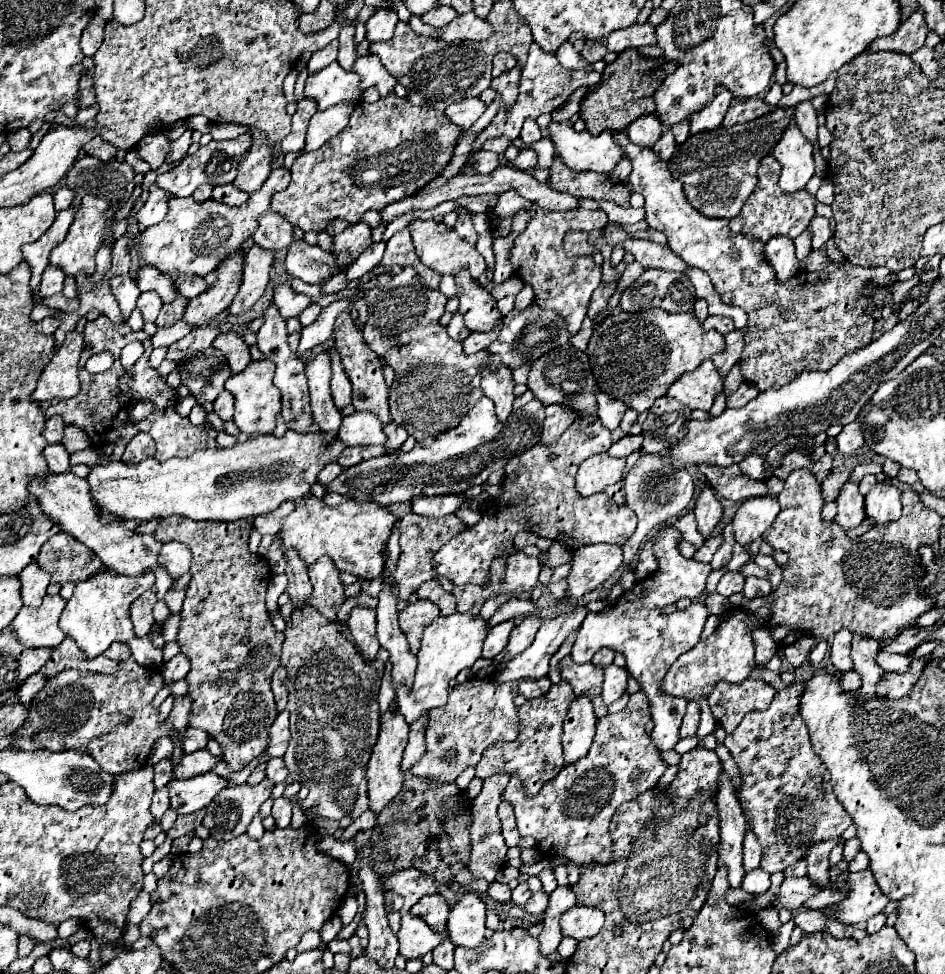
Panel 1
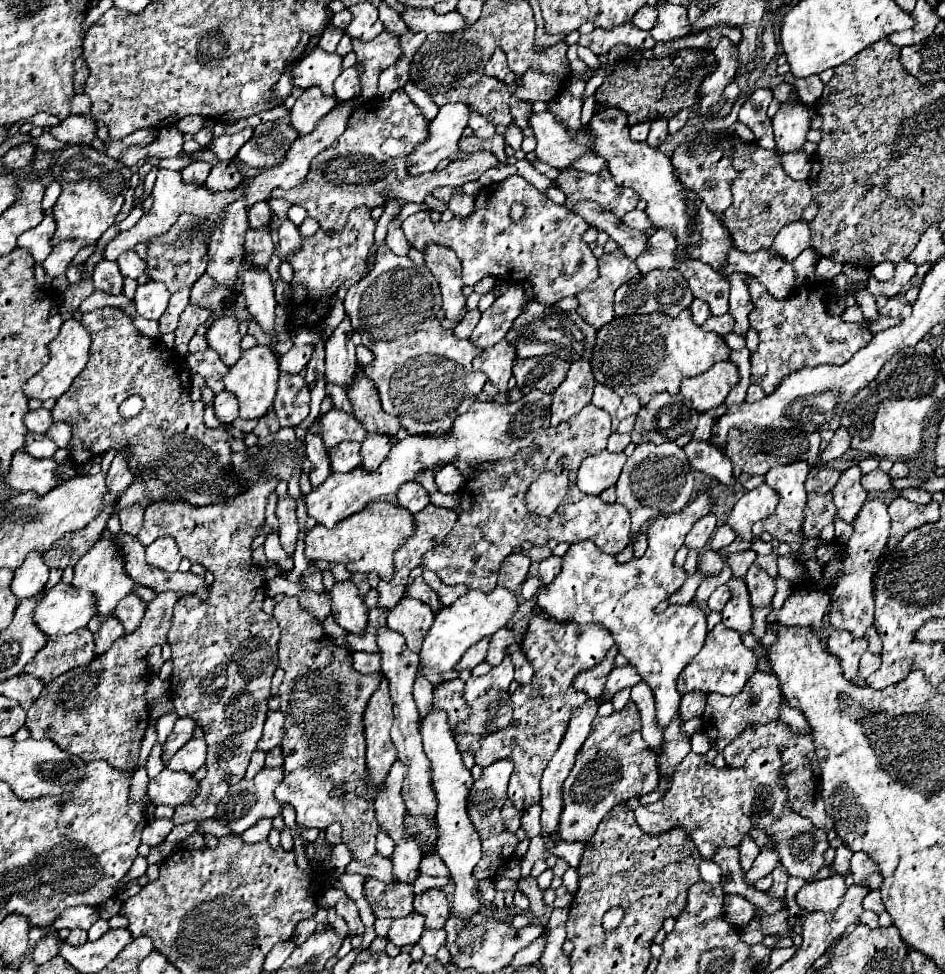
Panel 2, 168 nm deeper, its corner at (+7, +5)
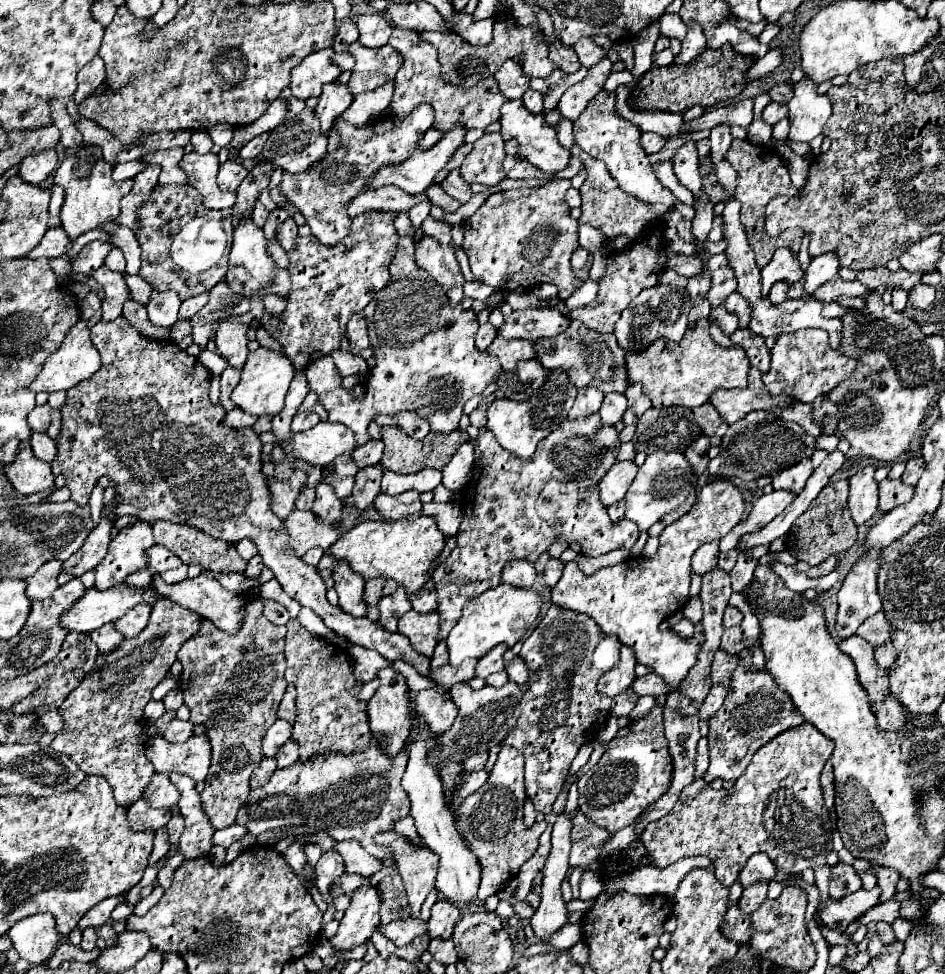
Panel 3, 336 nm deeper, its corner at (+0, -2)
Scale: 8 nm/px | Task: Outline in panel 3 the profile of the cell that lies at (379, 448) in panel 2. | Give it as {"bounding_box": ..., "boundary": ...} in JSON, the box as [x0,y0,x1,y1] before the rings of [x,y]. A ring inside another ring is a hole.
{"bounding_box":[344,464,382,510],"boundary":[[[380,464],[360,468],[356,474],[356,486],[354,486],[352,494],[344,500],[344,504],[356,506],[358,510],[366,510],[372,504],[372,500],[376,498],[376,494],[380,492],[380,480],[382,480]]]}

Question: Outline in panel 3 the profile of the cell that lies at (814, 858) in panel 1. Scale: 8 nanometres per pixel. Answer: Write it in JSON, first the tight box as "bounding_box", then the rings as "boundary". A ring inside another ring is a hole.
{"bounding_box":[640,722,834,886],"boundary":[[[804,722],[792,730],[786,730],[772,738],[766,746],[756,750],[744,774],[736,780],[730,790],[712,790],[708,782],[696,778],[688,788],[682,790],[676,806],[660,818],[660,822],[650,822],[640,834],[642,844],[652,854],[652,864],[664,868],[680,858],[688,856],[706,856],[714,864],[716,878],[724,886],[732,886],[744,868],[746,860],[756,852],[766,852],[770,860],[782,866],[786,872],[802,874],[806,868],[816,868],[826,864],[826,856],[832,850],[832,822],[828,818],[828,810],[822,800],[820,788],[820,772],[830,758],[834,744],[822,732],[818,732],[812,724]]]}

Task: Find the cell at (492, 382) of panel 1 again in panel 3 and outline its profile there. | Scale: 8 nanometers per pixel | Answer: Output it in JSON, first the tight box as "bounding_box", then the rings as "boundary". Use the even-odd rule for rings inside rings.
{"bounding_box":[487,336,534,372],"boundary":[[[500,336],[487,348],[487,352],[500,358],[504,372],[516,372],[516,366],[520,360],[534,358],[532,342],[528,342],[528,340],[504,340]]]}

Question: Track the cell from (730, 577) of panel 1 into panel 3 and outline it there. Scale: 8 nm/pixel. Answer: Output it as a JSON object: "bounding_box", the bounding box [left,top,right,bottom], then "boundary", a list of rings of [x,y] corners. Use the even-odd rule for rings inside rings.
{"bounding_box":[724,606,742,628],"boundary":[[[728,606],[726,612],[724,612],[724,626],[730,628],[730,626],[736,626],[740,622],[742,622],[742,612],[738,608],[734,608],[734,606]]]}

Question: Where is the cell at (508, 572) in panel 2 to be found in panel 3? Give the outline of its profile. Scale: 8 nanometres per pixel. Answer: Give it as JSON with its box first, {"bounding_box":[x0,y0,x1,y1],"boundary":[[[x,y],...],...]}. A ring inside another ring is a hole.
{"bounding_box":[502,560,536,588],"boundary":[[[512,560],[502,570],[502,582],[516,588],[532,588],[536,580],[534,564],[528,560]]]}

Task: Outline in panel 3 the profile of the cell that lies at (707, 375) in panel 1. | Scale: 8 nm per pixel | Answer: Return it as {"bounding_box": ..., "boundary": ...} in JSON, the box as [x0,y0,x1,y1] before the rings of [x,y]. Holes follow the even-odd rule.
{"bounding_box":[708,368,792,424],"boundary":[[[750,368],[748,386],[736,390],[716,390],[708,400],[718,412],[720,418],[728,424],[740,420],[744,414],[752,410],[768,410],[768,408],[784,408],[792,400],[782,396],[770,396],[762,384],[762,372],[758,368]]]}

